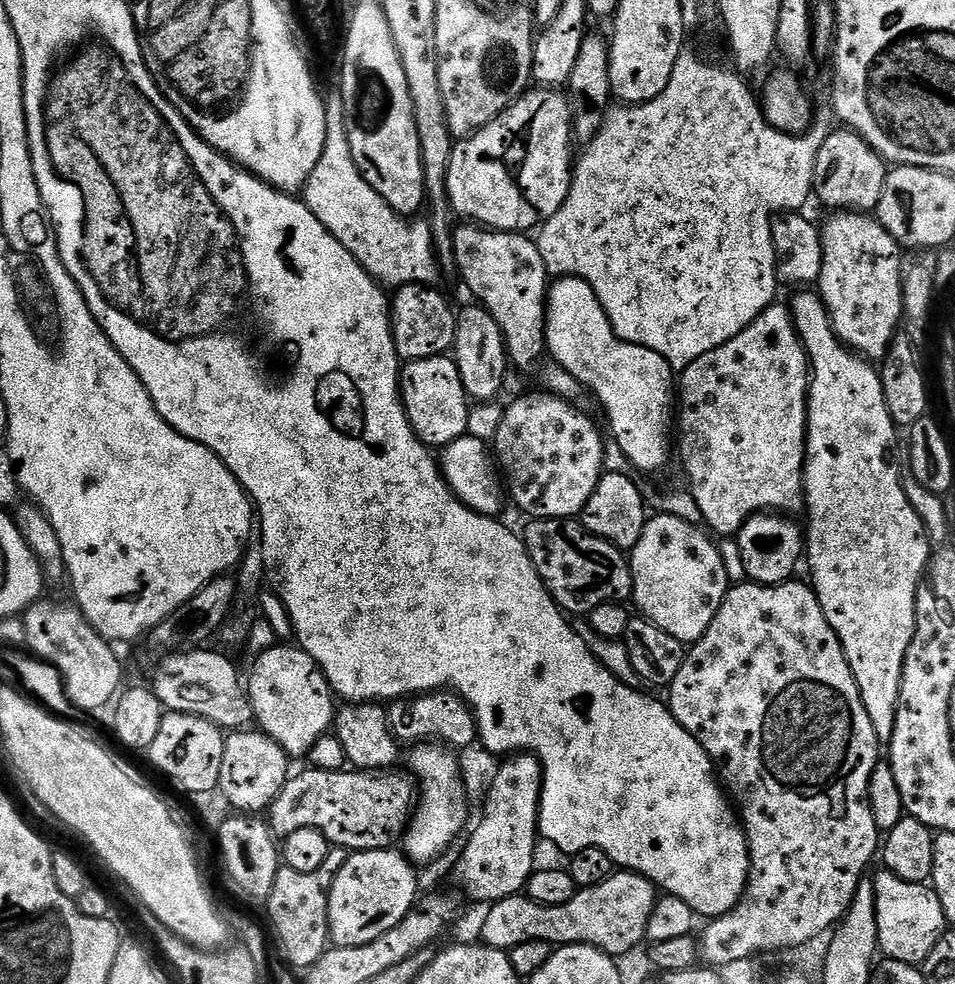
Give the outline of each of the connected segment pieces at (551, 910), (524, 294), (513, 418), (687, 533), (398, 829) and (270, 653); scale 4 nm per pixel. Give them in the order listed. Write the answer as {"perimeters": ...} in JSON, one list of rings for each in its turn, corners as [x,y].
{"perimeters":[[[[627,870],[613,871],[601,884],[576,891],[574,898],[562,906],[542,906],[527,895],[511,896],[491,905],[484,916],[480,932],[483,943],[490,948],[511,950],[522,942],[541,940],[553,946],[585,944],[613,958],[621,958],[631,948],[646,940],[646,922],[654,910],[658,889],[645,876]]],[[[468,222],[463,225],[465,228],[457,227],[452,234],[452,249],[456,255],[456,271],[458,273],[459,279],[464,279],[464,284],[477,296],[479,303],[486,309],[490,315],[494,318],[494,322],[498,322],[498,326],[502,330],[504,335],[504,346],[508,354],[509,361],[513,365],[516,364],[520,368],[528,368],[540,355],[544,356],[545,349],[545,337],[544,337],[544,328],[545,328],[545,303],[548,299],[548,291],[550,287],[550,277],[546,266],[542,262],[542,254],[538,250],[535,239],[531,235],[521,234],[519,232],[498,232],[495,230],[489,230],[483,226],[477,226],[475,223]]],[[[543,394],[544,396],[524,396],[521,400],[516,400],[512,405],[508,404],[504,409],[504,417],[498,428],[497,436],[494,441],[494,456],[498,461],[499,471],[502,473],[503,479],[506,481],[506,492],[512,500],[528,515],[528,518],[538,520],[570,520],[579,517],[583,513],[586,502],[590,502],[590,494],[594,494],[594,486],[598,486],[604,469],[604,449],[605,437],[600,437],[600,432],[596,429],[596,424],[588,416],[583,416],[581,409],[569,401],[553,394]]],[[[659,515],[653,520],[651,517],[645,523],[642,538],[638,538],[638,542],[630,550],[632,600],[640,611],[637,613],[643,619],[658,630],[664,631],[670,638],[680,640],[685,646],[692,646],[706,634],[707,628],[723,604],[724,596],[729,592],[728,568],[724,565],[719,550],[712,545],[713,537],[703,527],[686,522],[677,516]]],[[[312,768],[297,776],[295,773],[267,809],[266,819],[272,835],[283,838],[294,834],[294,830],[309,828],[321,832],[329,845],[349,853],[391,849],[395,845],[392,843],[403,837],[414,814],[417,785],[403,771],[347,771],[327,772],[324,768]]],[[[280,642],[259,653],[255,659],[252,673],[246,676],[246,695],[252,703],[259,731],[278,742],[288,757],[306,755],[327,732],[329,735],[333,731],[338,704],[332,688],[314,658],[299,646]]]]}

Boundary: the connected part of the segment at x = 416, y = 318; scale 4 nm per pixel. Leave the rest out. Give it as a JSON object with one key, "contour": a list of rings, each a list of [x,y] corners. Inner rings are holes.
{"contour":[[[406,284],[395,289],[390,300],[392,338],[401,361],[425,360],[445,355],[456,342],[457,313],[440,292],[422,284]]]}

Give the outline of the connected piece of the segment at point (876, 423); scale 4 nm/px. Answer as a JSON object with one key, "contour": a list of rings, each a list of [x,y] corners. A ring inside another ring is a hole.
{"contour":[[[800,290],[790,303],[792,325],[796,327],[800,341],[808,355],[810,379],[808,381],[808,438],[804,441],[804,508],[808,512],[808,528],[806,524],[806,568],[812,571],[811,587],[814,589],[818,602],[822,606],[822,614],[826,614],[826,622],[838,634],[842,642],[842,650],[850,662],[850,670],[858,682],[858,690],[862,698],[862,706],[866,706],[866,714],[870,714],[870,722],[874,722],[874,734],[882,742],[886,742],[894,734],[894,718],[898,706],[898,690],[902,682],[902,666],[906,658],[906,650],[914,638],[916,629],[916,595],[920,580],[924,576],[924,568],[934,551],[928,541],[928,534],[921,518],[915,513],[903,489],[900,480],[900,466],[894,459],[894,445],[898,440],[898,426],[890,418],[890,410],[884,401],[884,391],[880,381],[880,373],[867,359],[861,358],[848,345],[836,337],[832,328],[832,320],[824,309],[824,302],[812,290]]]}

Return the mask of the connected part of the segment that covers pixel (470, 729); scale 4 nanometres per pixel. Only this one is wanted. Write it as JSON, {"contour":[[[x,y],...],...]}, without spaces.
{"contour":[[[441,690],[438,692],[425,692],[413,699],[411,703],[407,699],[397,700],[387,709],[388,728],[392,731],[393,736],[401,745],[419,746],[425,742],[435,742],[441,746],[447,746],[449,749],[468,748],[471,744],[477,743],[476,719],[472,709],[461,696],[456,695],[451,690]]]}

